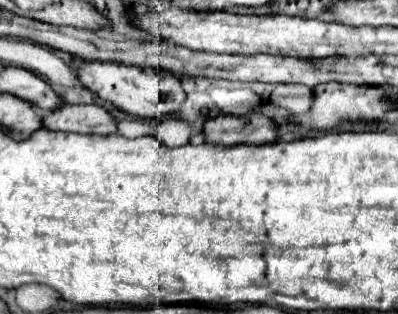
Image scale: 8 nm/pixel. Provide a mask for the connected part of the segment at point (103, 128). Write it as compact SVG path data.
M66 104L62 110L52 112L44 118L44 126L48 130L62 132L78 132L78 134L116 134L118 126L114 116L102 106L76 106Z

